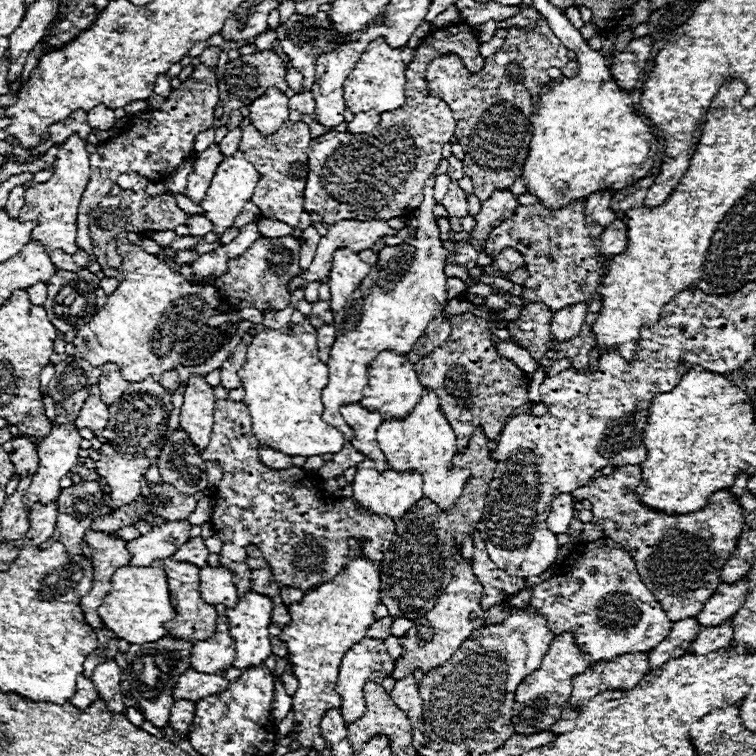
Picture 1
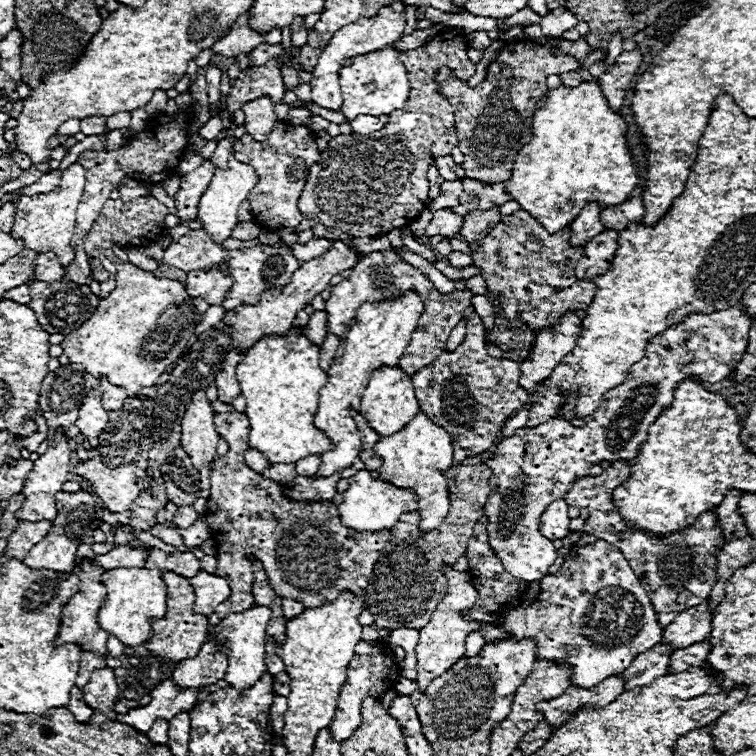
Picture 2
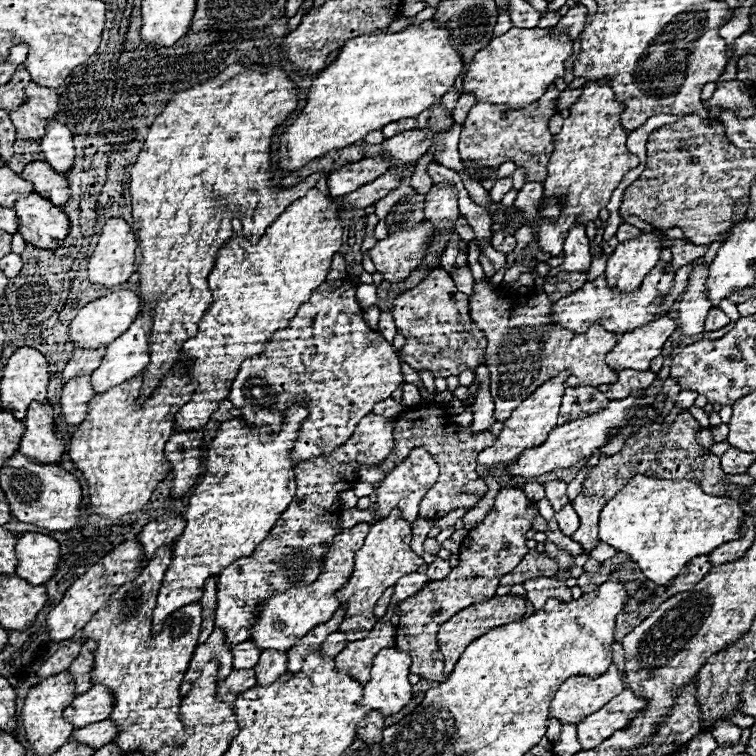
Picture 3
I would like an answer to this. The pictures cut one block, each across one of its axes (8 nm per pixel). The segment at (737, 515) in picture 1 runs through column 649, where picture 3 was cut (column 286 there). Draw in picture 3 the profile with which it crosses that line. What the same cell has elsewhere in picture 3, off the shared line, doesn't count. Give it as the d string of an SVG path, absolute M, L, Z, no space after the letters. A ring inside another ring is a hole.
M364 416L358 422L358 428L352 432L346 444L338 446L326 456L306 460L296 464L296 496L282 512L268 538L258 544L252 556L236 560L218 576L218 602L216 602L216 628L224 630L226 646L232 650L236 644L250 638L250 624L254 620L254 608L266 596L280 592L282 588L292 588L298 584L310 584L318 578L322 568L322 556L326 550L308 550L308 548L326 548L340 528L340 512L336 498L338 492L350 490L354 486L354 472L358 466L376 466L380 464L390 450L394 448L392 424L384 416Z

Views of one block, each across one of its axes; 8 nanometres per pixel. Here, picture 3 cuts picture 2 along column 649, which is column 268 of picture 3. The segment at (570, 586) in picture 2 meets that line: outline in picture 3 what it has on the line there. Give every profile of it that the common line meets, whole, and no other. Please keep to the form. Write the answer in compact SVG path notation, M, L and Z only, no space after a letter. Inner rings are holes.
M360 522L354 528L338 532L332 544L328 546L328 552L324 554L324 566L322 566L318 580L314 580L308 586L288 588L258 604L258 612L256 612L258 616L250 628L250 640L260 650L288 652L302 636L306 636L306 632L310 632L310 628L316 628L318 624L324 624L326 620L330 620L330 616L340 606L334 594L350 578L350 572L354 570L354 552L362 548L368 530L370 530L370 524Z

